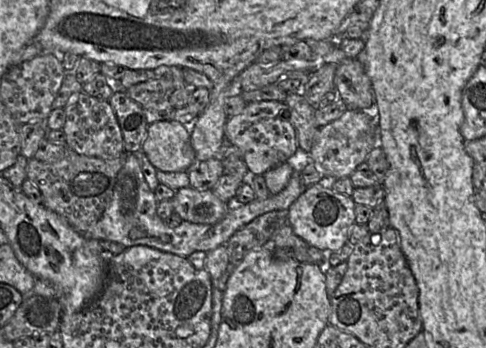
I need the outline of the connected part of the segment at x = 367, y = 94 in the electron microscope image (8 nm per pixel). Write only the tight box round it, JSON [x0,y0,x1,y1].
[334,58,374,112]

